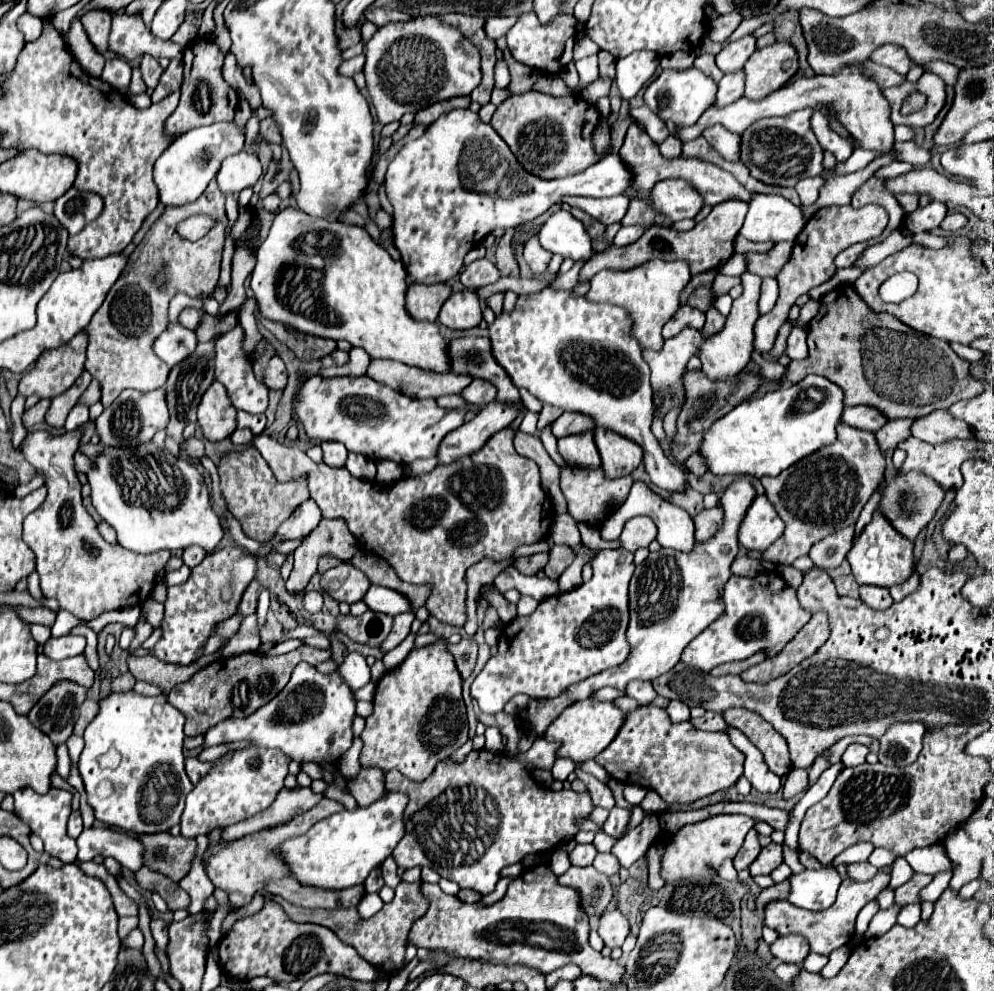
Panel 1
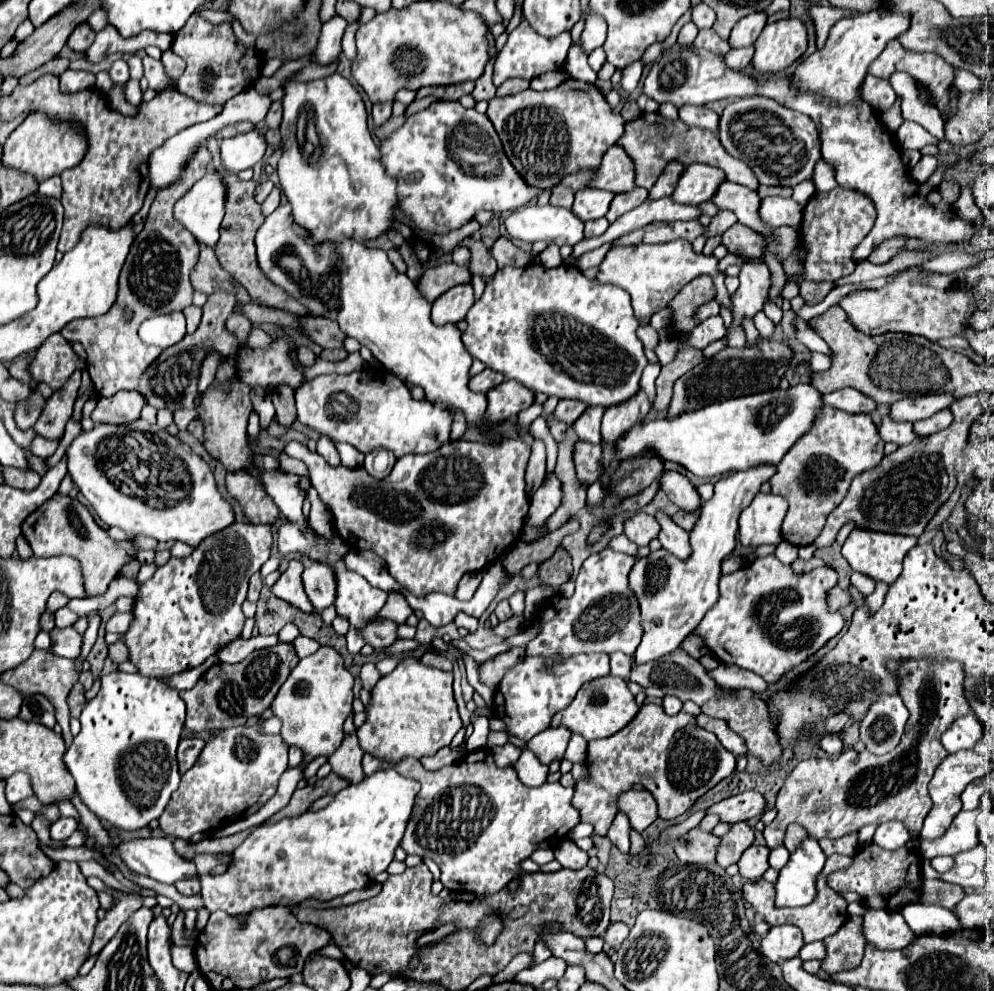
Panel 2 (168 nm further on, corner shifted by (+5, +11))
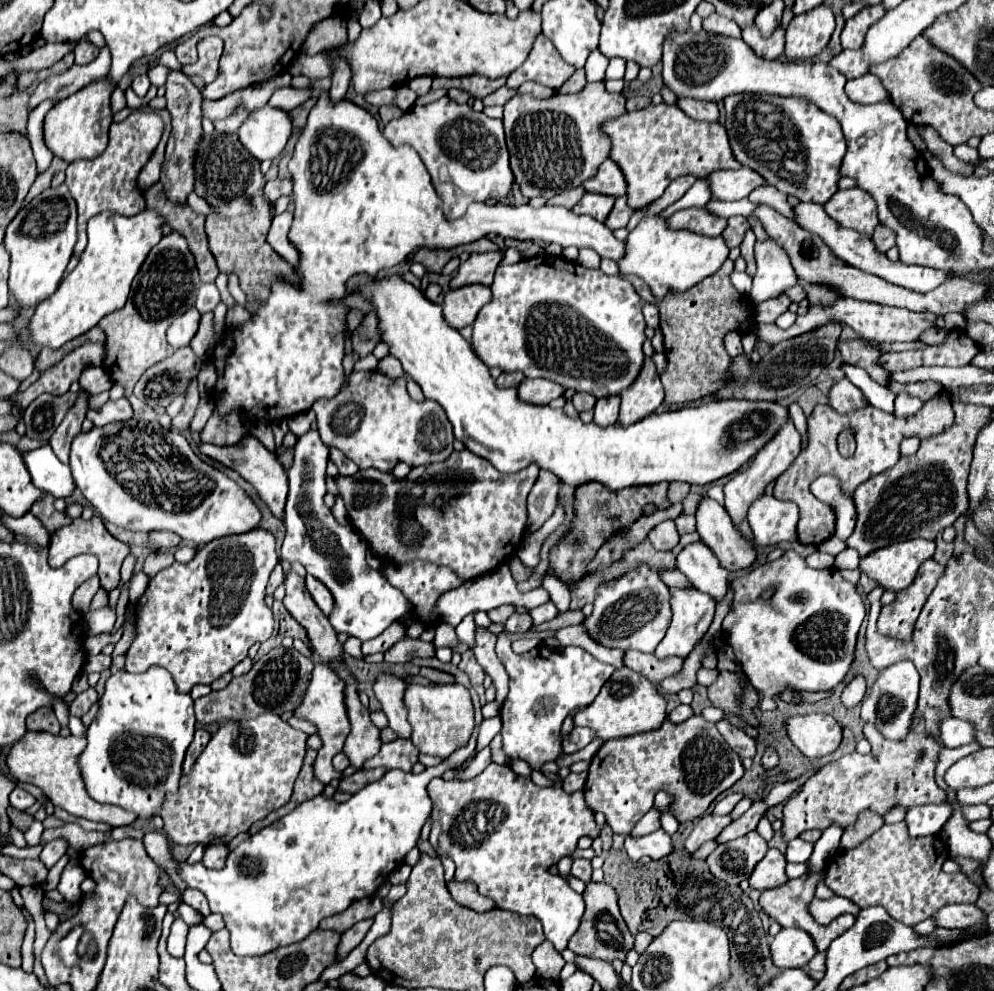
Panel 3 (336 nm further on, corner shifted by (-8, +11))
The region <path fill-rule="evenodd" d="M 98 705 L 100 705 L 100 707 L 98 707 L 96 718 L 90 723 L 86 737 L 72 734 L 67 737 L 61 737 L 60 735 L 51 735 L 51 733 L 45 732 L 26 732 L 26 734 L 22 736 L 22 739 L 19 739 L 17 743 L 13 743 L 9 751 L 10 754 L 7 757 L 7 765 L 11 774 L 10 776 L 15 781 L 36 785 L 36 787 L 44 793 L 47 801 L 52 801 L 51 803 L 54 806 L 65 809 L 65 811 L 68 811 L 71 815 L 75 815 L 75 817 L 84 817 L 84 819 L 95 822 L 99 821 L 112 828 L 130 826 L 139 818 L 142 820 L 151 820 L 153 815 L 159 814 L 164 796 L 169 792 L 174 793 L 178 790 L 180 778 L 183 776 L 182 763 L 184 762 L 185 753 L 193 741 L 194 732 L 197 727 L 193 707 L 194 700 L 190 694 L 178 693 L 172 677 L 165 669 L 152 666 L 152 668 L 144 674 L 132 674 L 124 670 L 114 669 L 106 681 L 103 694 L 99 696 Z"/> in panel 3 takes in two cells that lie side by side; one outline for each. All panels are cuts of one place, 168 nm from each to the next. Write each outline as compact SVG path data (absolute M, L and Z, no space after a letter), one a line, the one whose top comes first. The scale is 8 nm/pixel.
M152 666L151 669L144 674L132 674L124 670L114 669L110 677L108 677L103 694L99 696L98 712L96 718L90 723L90 727L87 729L87 746L84 748L84 752L79 755L79 766L84 784L86 784L86 790L90 794L90 797L98 803L115 805L125 811L136 813L137 817L142 820L151 820L153 815L157 815L160 812L160 806L162 805L164 796L171 792L174 793L178 790L178 784L180 778L182 778L182 763L186 750L190 743L193 741L194 732L197 727L197 721L195 720L194 712L194 700L190 694L178 693L173 683L172 677L165 671L165 669Z
M26 732L22 739L13 743L9 751L7 765L10 776L15 781L36 785L44 793L47 801L52 801L54 806L65 809L75 817L99 821L112 828L132 825L136 819L139 819L136 813L125 811L115 805L98 803L90 797L79 766L79 755L84 752L86 746L85 736L70 734L67 737L61 737L45 732Z

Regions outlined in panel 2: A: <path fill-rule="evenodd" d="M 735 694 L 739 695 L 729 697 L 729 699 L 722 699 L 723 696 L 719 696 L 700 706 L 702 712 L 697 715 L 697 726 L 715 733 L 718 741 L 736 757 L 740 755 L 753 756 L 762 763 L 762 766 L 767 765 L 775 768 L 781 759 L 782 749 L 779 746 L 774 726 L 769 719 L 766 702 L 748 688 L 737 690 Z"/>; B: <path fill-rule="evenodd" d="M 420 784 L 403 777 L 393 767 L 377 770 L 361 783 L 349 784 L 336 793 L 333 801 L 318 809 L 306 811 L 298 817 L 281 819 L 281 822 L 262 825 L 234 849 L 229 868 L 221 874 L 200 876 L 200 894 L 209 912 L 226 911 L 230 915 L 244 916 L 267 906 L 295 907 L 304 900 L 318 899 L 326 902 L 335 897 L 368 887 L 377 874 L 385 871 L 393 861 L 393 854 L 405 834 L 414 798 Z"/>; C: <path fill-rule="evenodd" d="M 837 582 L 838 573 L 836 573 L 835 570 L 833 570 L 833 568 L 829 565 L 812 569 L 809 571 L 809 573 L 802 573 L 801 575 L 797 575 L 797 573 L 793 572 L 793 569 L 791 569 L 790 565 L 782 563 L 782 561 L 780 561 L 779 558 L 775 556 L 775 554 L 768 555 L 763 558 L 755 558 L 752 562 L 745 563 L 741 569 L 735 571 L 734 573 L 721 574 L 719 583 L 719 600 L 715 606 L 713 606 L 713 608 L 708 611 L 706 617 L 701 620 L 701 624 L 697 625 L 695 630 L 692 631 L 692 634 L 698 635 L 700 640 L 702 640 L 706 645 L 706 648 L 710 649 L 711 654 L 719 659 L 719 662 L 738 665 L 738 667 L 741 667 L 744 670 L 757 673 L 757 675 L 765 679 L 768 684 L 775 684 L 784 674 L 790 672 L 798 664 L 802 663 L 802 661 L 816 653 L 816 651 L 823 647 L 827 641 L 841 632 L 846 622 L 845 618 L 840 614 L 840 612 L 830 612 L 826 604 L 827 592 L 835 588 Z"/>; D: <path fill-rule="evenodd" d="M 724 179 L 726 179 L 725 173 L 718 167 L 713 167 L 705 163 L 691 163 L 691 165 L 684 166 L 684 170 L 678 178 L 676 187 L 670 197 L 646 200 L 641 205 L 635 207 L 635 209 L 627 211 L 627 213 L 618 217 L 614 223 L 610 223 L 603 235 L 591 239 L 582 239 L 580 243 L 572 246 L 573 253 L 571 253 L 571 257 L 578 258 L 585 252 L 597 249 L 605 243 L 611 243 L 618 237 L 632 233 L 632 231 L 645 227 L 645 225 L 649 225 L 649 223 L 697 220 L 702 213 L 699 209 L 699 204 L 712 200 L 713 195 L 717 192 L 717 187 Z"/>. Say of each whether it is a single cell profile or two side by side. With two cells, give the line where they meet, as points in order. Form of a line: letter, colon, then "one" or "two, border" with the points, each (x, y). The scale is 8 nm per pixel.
A: two, border (701, 712), (722, 719), (732, 728), (744, 740), (747, 754)
B: one
C: one
D: two, border (669, 197), (677, 203), (698, 206)

